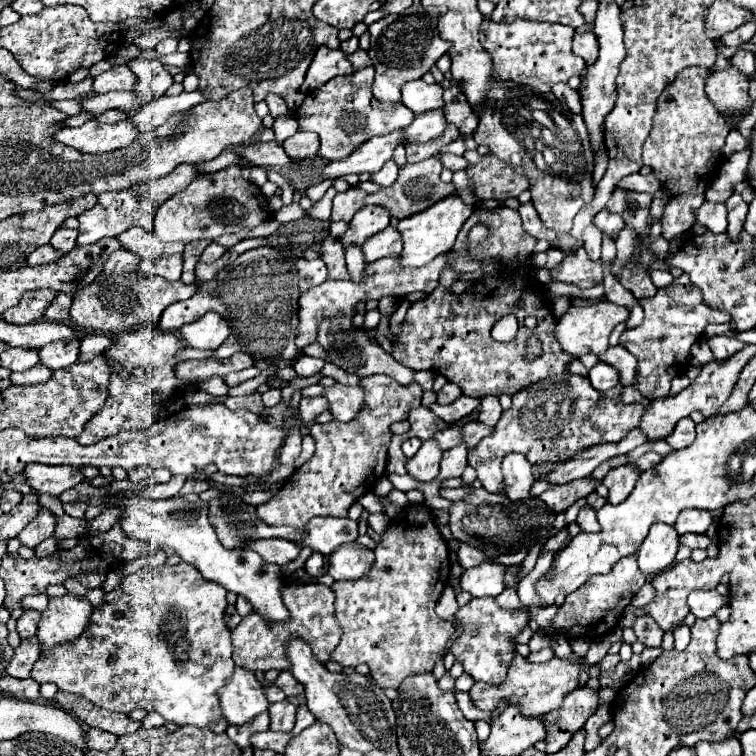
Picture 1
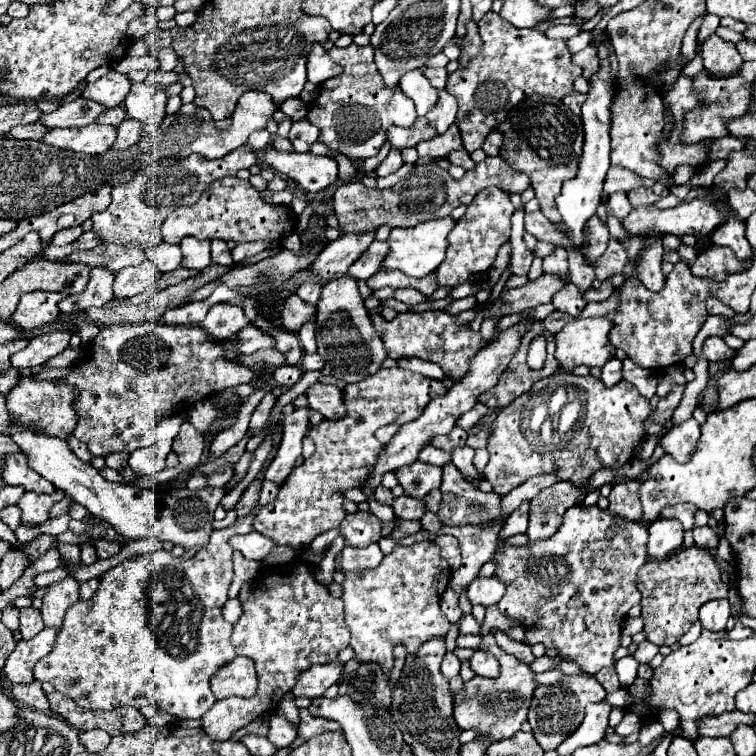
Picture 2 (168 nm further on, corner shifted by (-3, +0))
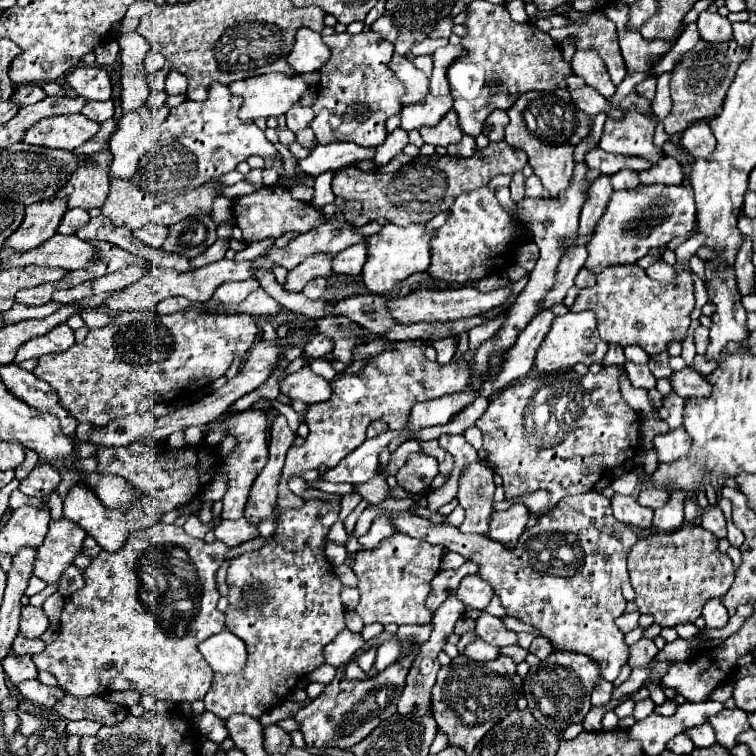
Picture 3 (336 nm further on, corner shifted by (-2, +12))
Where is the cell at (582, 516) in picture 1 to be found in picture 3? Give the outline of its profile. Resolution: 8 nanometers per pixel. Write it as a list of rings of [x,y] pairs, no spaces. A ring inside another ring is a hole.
[[[591,490],[587,494],[567,496],[559,500],[559,504],[549,514],[539,518],[533,528],[527,528],[523,532],[517,548],[513,550],[501,548],[501,544],[493,542],[489,536],[463,534],[455,526],[433,524],[421,516],[411,516],[409,512],[393,512],[391,518],[395,520],[399,532],[419,540],[427,540],[429,544],[439,544],[451,552],[461,554],[465,560],[475,562],[479,566],[477,574],[493,586],[509,616],[537,626],[541,634],[553,642],[555,650],[581,652],[591,656],[599,664],[601,676],[609,682],[615,682],[615,678],[621,672],[621,666],[627,664],[629,646],[625,644],[623,632],[615,626],[613,620],[625,612],[627,600],[621,594],[621,584],[629,580],[629,572],[625,566],[627,552],[637,542],[637,534],[631,528],[627,528],[627,524],[619,524],[615,520],[609,498]]]

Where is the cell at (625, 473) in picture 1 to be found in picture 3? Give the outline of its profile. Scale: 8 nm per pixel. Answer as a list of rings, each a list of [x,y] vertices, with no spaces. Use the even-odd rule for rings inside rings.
[[[615,494],[611,500],[611,506],[613,506],[613,516],[619,522],[623,522],[635,530],[653,528],[653,510],[639,506],[633,496]]]

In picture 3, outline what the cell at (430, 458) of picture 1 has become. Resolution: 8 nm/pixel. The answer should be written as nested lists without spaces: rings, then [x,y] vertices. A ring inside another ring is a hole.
[[[427,454],[409,456],[407,462],[397,472],[397,484],[413,494],[423,494],[425,488],[431,486],[433,478],[439,474],[437,460]]]

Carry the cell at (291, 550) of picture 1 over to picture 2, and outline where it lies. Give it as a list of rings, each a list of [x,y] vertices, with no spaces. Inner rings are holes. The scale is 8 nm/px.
[[[252,530],[252,532],[246,534],[246,536],[232,536],[232,538],[230,538],[230,546],[232,546],[234,550],[242,552],[244,558],[256,560],[256,562],[260,560],[260,562],[262,562],[262,560],[272,552],[274,542],[268,540],[266,536],[262,536],[260,532]]]

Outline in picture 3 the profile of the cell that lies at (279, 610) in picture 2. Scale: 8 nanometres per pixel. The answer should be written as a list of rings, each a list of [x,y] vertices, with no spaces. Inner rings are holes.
[[[319,498],[305,500],[301,508],[279,510],[279,524],[271,542],[259,550],[245,552],[231,560],[231,566],[227,570],[229,606],[225,612],[225,624],[227,630],[231,630],[245,642],[247,666],[238,674],[214,674],[211,688],[203,698],[205,710],[217,714],[223,720],[231,714],[249,714],[253,718],[259,718],[263,712],[275,708],[277,704],[283,704],[283,700],[291,694],[291,690],[303,676],[325,664],[323,648],[345,628],[345,608],[339,598],[343,584],[335,576],[335,570],[325,556],[327,532],[337,522],[339,510],[341,502]]]

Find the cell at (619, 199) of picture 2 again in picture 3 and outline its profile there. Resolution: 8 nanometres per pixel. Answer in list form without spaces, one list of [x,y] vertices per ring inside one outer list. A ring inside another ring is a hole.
[[[623,168],[619,172],[615,172],[611,176],[611,182],[613,182],[613,188],[615,190],[627,190],[627,188],[637,188],[639,186],[639,174],[635,170],[629,170],[629,168]]]

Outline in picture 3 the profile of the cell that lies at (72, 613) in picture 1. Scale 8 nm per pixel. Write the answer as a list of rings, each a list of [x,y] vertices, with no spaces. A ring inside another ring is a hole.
[[[51,520],[43,544],[35,550],[33,574],[47,584],[57,582],[63,570],[73,564],[73,558],[83,548],[85,536],[87,532],[73,520]]]

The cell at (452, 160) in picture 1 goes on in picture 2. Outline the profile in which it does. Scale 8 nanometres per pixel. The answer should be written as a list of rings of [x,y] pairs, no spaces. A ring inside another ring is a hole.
[[[462,148],[462,150],[456,150],[456,152],[450,152],[450,154],[448,154],[448,160],[450,160],[454,166],[462,166],[464,170],[472,170],[472,168],[474,168],[474,162],[472,162],[470,154],[464,152],[464,148]]]

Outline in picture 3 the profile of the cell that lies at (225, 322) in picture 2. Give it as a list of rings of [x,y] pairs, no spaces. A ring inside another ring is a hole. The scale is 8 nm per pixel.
[[[247,278],[241,282],[227,282],[215,290],[213,298],[219,302],[225,302],[225,304],[239,304],[257,288],[259,288],[257,278]]]

